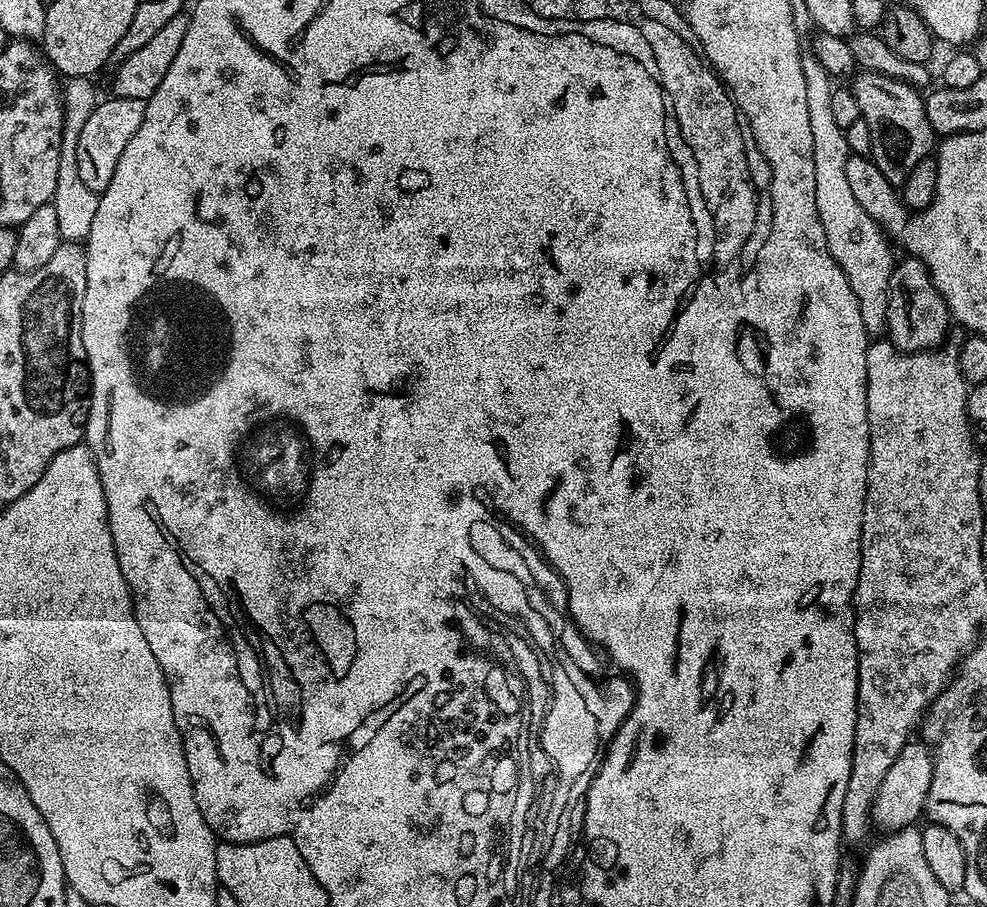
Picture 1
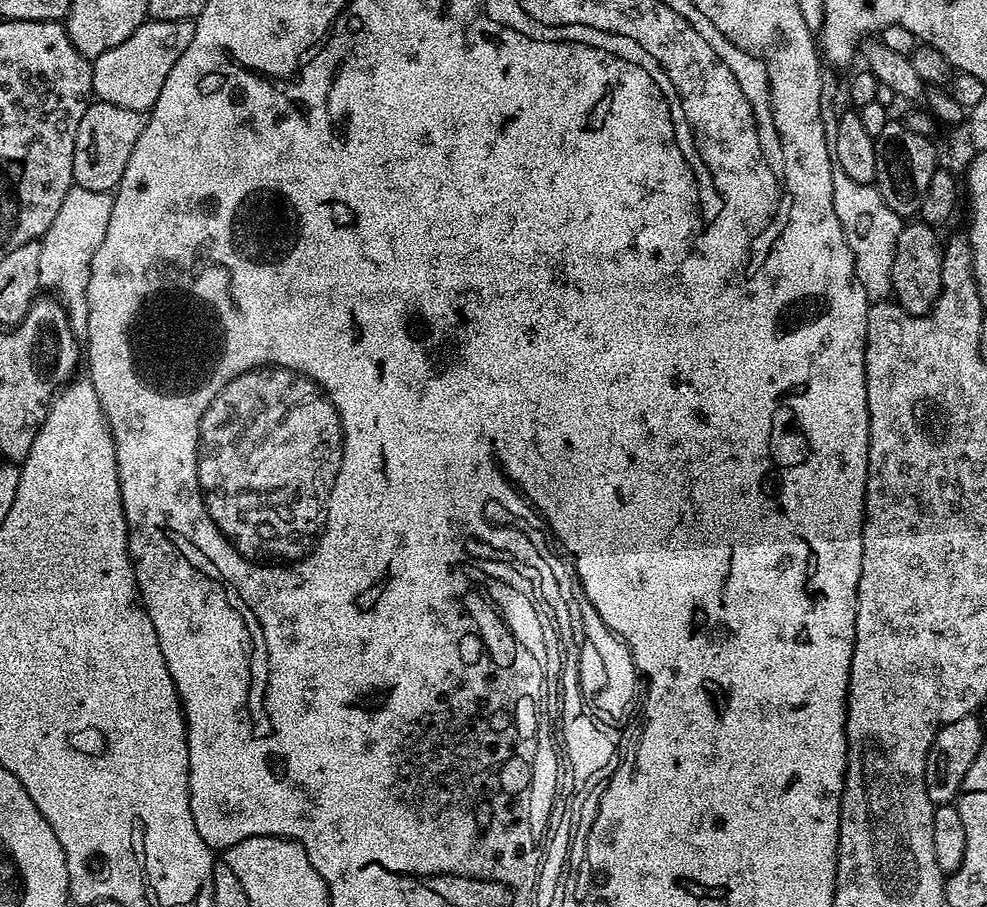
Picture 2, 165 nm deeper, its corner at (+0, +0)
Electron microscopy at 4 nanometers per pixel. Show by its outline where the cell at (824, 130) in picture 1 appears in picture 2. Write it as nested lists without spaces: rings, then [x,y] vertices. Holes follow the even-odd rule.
[[[835,163],[832,165],[832,181],[834,214],[838,214],[838,222],[842,222],[842,234],[846,234],[846,242],[854,254],[858,282],[862,282],[862,290],[866,290],[869,301],[887,301],[892,296],[894,246],[898,242],[902,218],[894,214],[890,206],[886,206],[875,183],[854,182],[854,178],[847,176],[846,170]]]

